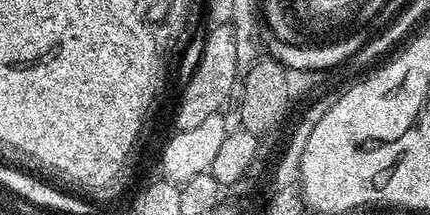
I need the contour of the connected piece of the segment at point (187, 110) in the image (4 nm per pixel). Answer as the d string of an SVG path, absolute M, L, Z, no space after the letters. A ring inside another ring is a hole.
M233 25L214 26L210 31L205 31L203 55L200 56L199 63L196 64L195 71L190 79L184 82L182 87L182 99L178 102L178 111L174 114L175 127L178 130L197 128L203 120L208 120L208 116L219 113L222 105L236 94L236 87L240 82L238 69L240 63L236 52L236 36Z

